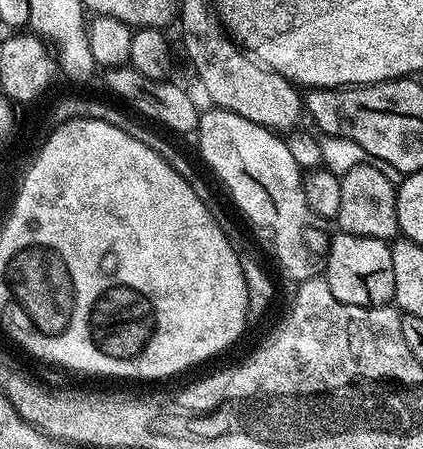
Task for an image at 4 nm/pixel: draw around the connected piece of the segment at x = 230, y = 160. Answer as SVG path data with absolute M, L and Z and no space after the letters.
M217 108L203 109L198 116L198 150L210 170L226 185L232 201L238 210L254 226L267 230L274 237L274 254L282 265L282 270L294 284L307 282L309 278L317 278L325 271L326 253L330 250L331 235L326 234L323 223L308 208L308 200L304 200L302 187L303 171L292 160L292 152L285 141L282 142L277 133L260 124L252 124L252 120L244 120L244 116L236 116L236 112Z

